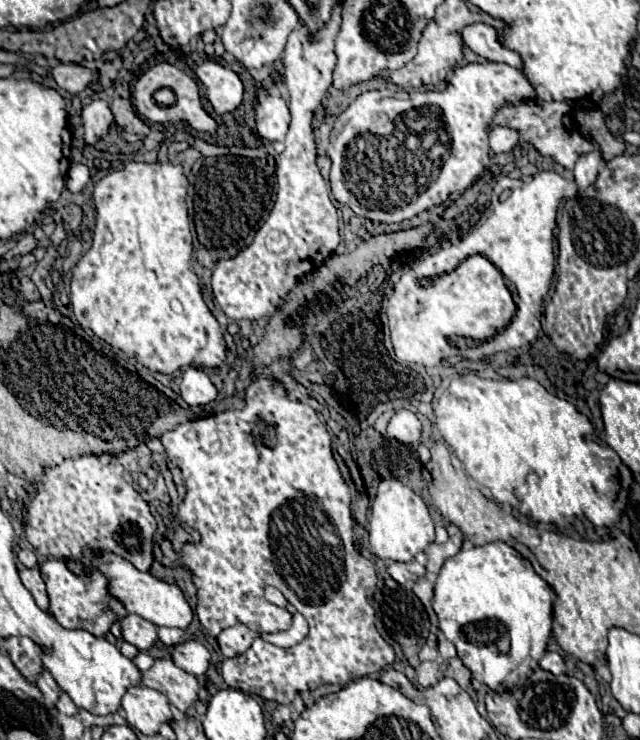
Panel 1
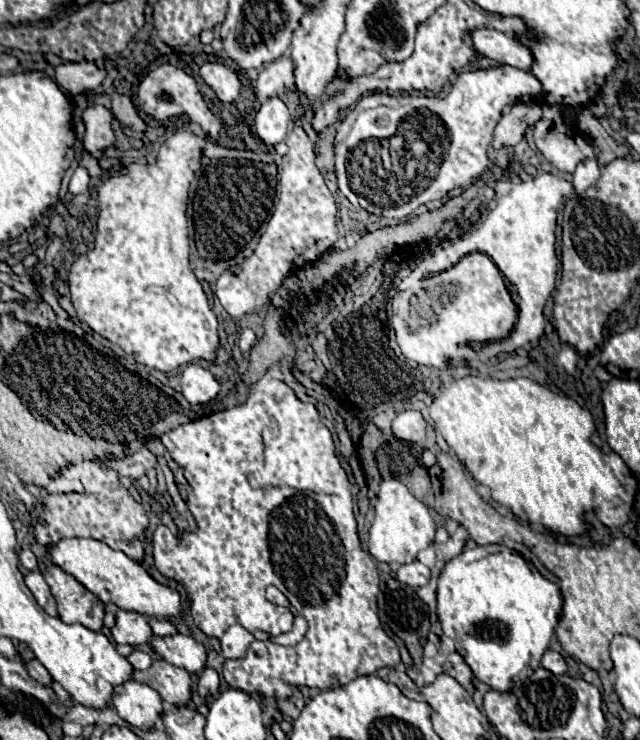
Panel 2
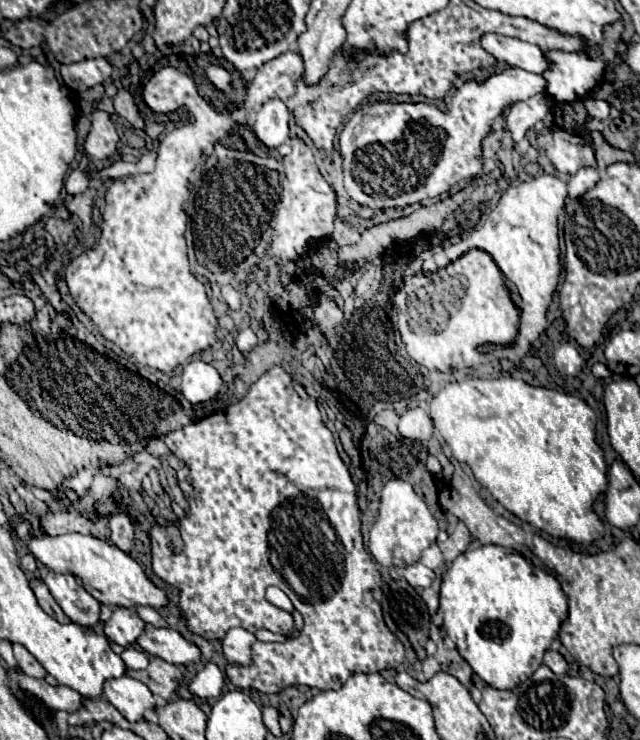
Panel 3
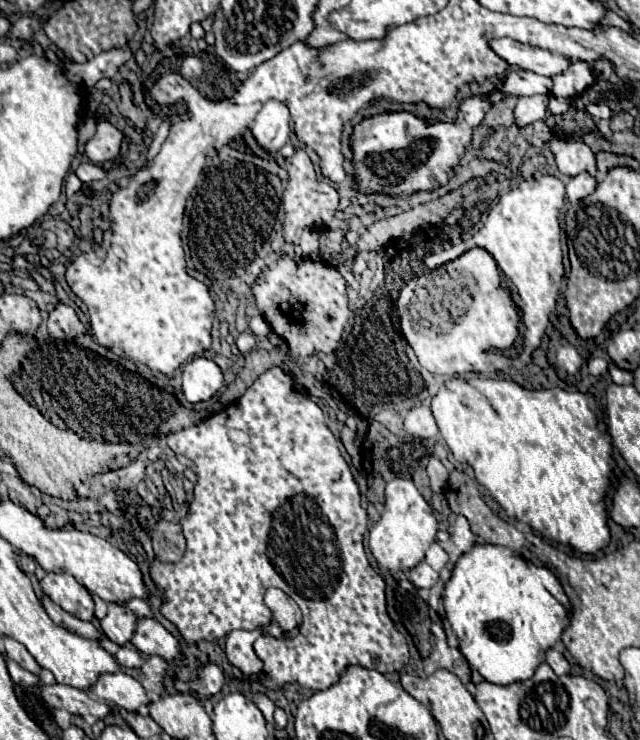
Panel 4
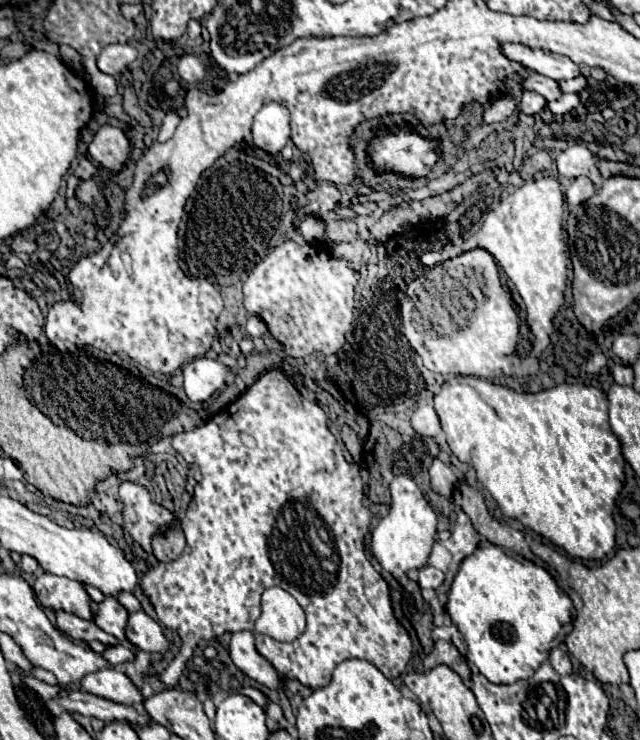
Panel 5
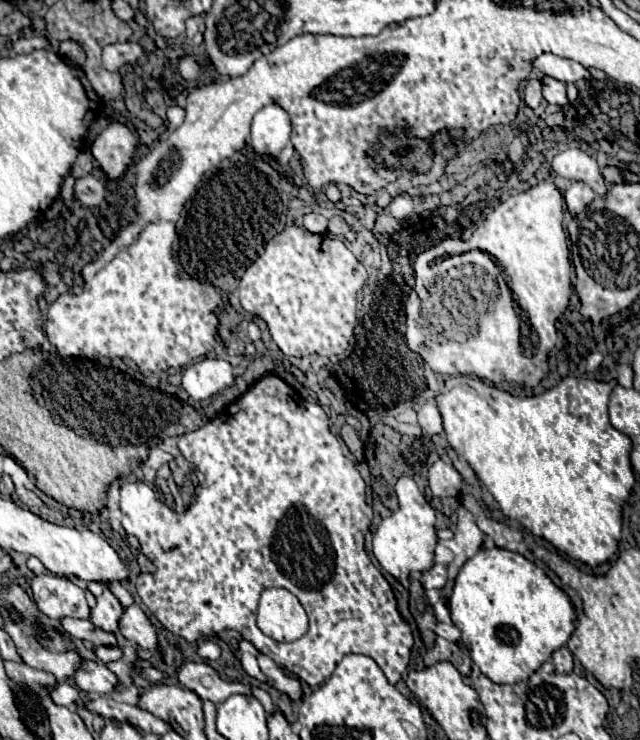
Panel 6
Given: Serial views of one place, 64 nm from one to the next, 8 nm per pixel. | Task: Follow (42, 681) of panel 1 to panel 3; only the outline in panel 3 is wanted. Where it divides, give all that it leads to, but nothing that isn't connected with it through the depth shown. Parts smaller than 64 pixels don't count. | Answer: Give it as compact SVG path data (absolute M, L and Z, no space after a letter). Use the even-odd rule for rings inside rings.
M12 644L12 650L14 650L14 658L18 660L18 666L22 668L22 672L26 676L32 676L32 678L44 678L46 676L46 670L42 668L42 664L22 644Z

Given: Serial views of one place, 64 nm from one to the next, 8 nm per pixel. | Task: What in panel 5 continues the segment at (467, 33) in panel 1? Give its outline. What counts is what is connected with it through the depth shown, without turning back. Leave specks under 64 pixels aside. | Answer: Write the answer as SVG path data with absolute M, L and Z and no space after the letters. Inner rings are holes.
M504 44L502 52L510 58L520 62L524 68L534 70L542 76L548 76L552 80L568 80L580 76L580 66L574 64L570 58L554 54L554 52L544 52L544 50L532 50L522 44Z

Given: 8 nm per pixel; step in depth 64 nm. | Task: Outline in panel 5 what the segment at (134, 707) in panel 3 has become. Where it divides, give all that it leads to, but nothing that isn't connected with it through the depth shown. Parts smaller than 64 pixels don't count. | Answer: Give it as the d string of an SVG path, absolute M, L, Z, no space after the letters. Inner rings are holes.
M102 668L100 672L92 672L84 676L80 684L86 692L120 702L120 704L134 704L144 700L140 690L126 678L126 674L116 672L112 668Z

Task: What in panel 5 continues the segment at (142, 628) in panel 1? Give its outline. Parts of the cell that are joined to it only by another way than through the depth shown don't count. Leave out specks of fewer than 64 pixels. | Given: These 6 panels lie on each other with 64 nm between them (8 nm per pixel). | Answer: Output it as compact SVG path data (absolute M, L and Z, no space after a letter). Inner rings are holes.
M104 596L94 616L96 626L108 634L114 634L118 640L124 640L126 620L128 620L128 610L114 596Z

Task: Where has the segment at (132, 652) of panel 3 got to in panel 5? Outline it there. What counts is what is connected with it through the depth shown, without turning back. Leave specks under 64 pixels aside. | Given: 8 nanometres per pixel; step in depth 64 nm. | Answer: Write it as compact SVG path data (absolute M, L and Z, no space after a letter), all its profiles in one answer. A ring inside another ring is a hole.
M122 644L106 648L106 650L102 652L102 656L104 656L104 660L108 660L112 666L122 664L122 662L128 662L128 660L134 658L134 654L130 652L130 648L126 648L126 646L122 646Z

